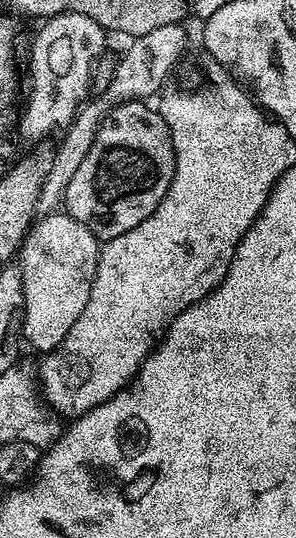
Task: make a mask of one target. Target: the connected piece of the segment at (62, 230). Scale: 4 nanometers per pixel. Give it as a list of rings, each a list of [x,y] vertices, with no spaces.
[[[67,212],[47,213],[31,225],[18,255],[25,302],[20,332],[38,353],[58,348],[73,322],[80,318],[91,296],[99,251],[98,238]]]

